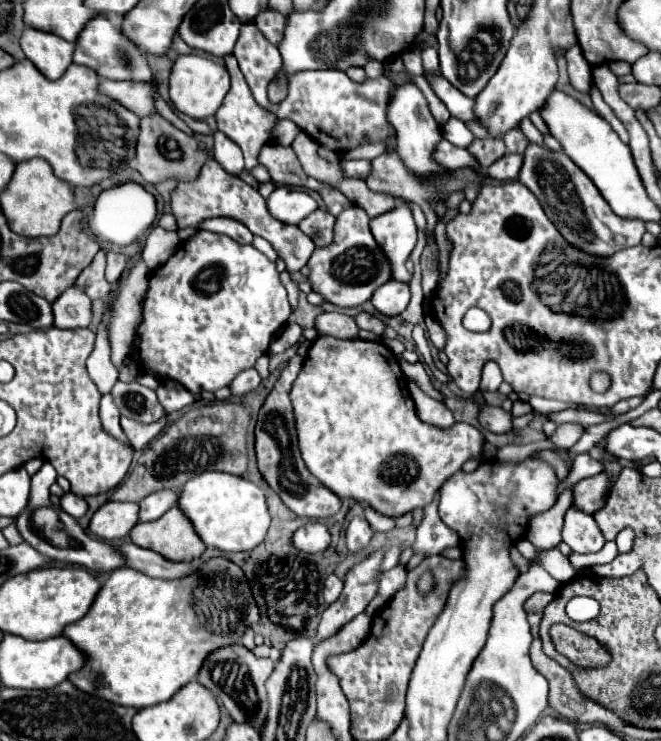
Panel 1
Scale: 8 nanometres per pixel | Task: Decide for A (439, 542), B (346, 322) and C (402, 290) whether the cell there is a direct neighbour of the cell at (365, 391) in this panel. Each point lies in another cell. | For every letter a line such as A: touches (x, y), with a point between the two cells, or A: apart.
A: touches (432, 499)
B: touches (338, 337)
C: apart

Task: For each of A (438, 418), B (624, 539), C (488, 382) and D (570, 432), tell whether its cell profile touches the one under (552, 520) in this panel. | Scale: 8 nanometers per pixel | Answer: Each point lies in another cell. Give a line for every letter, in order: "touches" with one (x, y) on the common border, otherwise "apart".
A: apart
B: apart
C: apart
D: apart

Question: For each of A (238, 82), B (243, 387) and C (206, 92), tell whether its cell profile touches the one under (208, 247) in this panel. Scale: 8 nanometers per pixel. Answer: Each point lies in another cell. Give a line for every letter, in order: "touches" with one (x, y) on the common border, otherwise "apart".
A: apart
B: touches (239, 373)
C: apart

